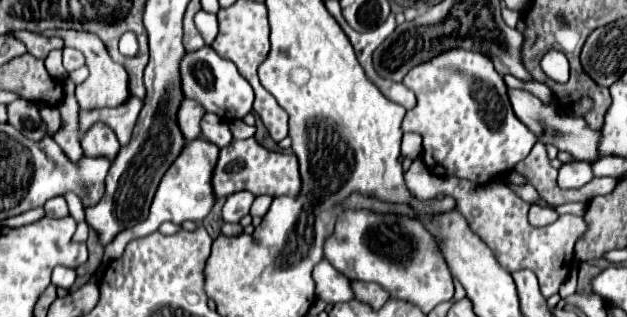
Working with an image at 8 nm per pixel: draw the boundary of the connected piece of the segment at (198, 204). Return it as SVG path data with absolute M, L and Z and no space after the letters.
M196 138L194 142L188 142L188 148L184 148L184 152L174 160L172 168L168 168L168 172L164 174L164 178L156 190L150 216L144 222L120 232L120 236L116 236L116 240L112 240L112 244L108 244L108 248L104 248L104 262L112 262L112 260L120 258L124 254L128 242L156 232L162 222L174 222L174 224L182 224L186 220L202 222L216 204L212 176L214 176L214 168L218 162L218 154L220 154L220 150L216 148L216 144L212 144L204 138Z

